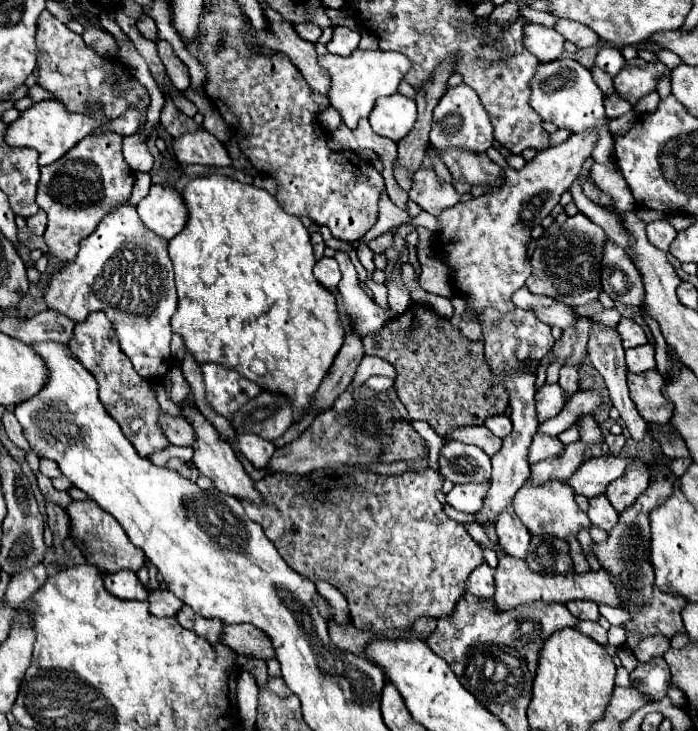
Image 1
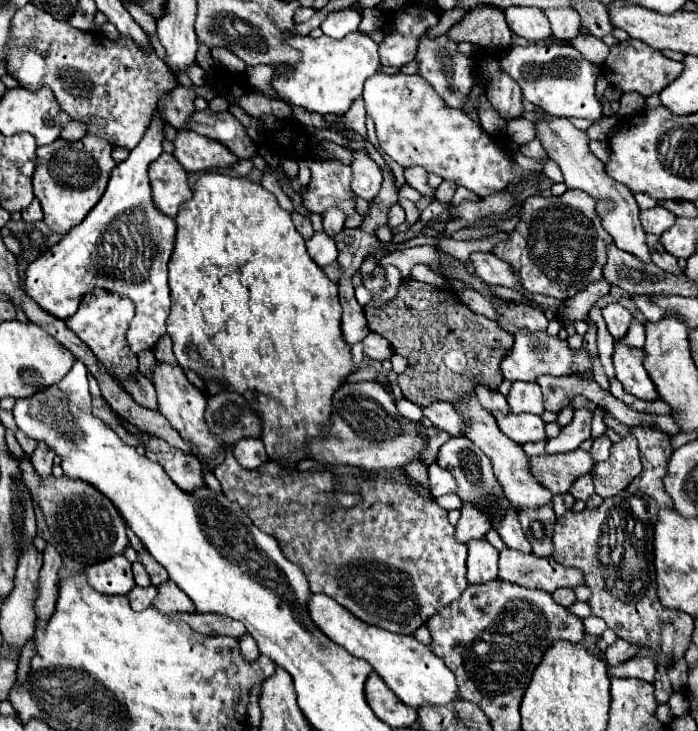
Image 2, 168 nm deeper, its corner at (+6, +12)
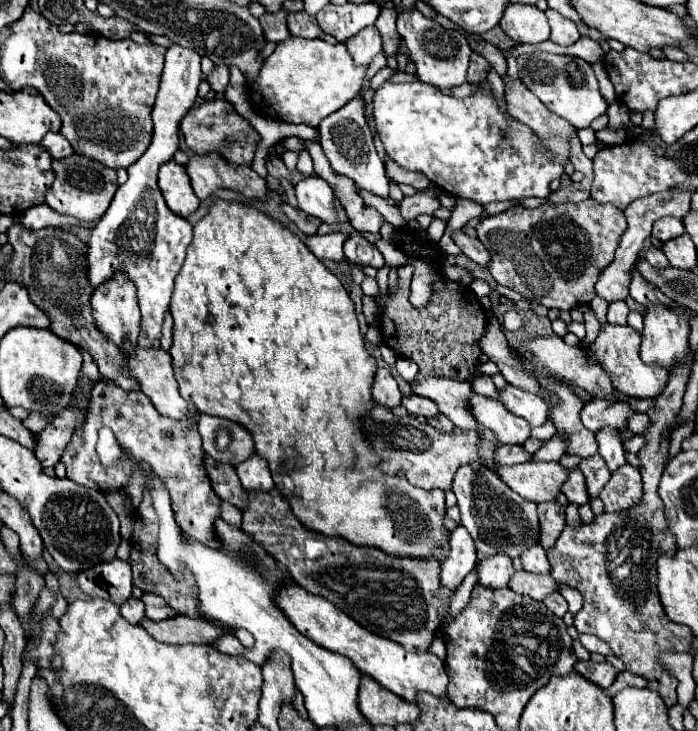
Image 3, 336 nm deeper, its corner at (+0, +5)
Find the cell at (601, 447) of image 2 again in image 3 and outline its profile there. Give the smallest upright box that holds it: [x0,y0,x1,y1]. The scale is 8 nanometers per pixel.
[579,455,609,497]

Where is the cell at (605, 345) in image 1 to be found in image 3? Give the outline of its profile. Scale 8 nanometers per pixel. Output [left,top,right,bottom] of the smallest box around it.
[599,463,641,511]

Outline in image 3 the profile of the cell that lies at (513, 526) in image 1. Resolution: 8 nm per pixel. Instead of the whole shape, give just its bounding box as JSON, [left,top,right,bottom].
[521,545,549,573]

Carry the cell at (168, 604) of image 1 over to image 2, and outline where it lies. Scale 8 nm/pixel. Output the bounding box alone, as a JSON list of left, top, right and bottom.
[127,586,157,612]

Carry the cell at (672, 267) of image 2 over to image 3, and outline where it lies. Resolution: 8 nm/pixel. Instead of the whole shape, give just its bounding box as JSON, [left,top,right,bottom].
[645,247,669,269]

